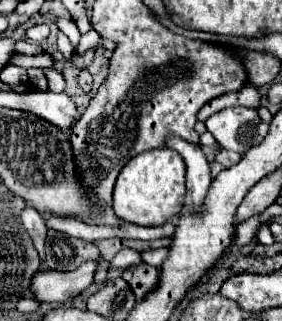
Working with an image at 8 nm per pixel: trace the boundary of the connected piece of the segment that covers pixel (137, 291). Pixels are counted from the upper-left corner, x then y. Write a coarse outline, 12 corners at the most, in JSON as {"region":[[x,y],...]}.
{"region":[[132,265],[122,275],[142,301],[160,283],[160,269]]}

